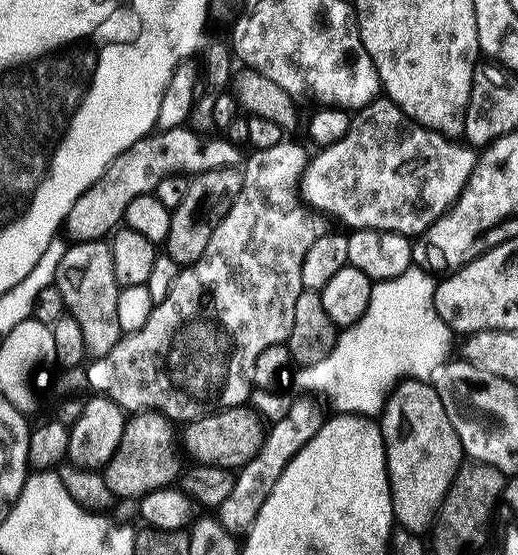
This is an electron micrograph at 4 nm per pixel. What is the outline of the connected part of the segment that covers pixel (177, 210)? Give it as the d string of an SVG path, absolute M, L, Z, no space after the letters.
M237 167L197 173L190 180L188 194L184 194L180 206L173 208L170 213L171 226L164 243L165 255L171 256L179 266L197 262L200 254L204 254L208 241L212 239L212 230L216 230L224 214L232 210L232 202L236 202L241 185L242 173Z

